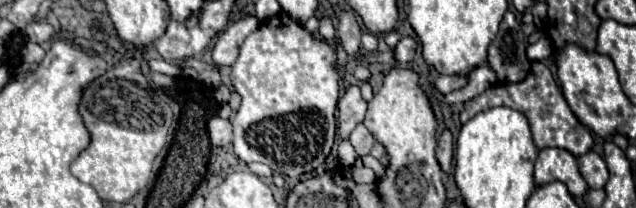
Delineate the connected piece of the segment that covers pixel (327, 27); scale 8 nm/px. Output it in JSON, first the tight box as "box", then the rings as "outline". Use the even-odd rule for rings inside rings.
{"box":[318,16,336,40],"outline":[[[324,16],[320,20],[320,28],[318,28],[318,34],[324,38],[324,40],[332,40],[336,30],[334,30],[334,24],[332,24],[332,18],[330,16]]]}

